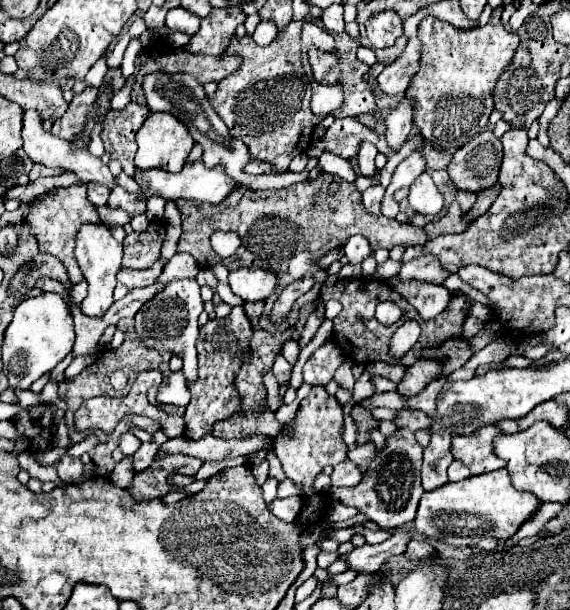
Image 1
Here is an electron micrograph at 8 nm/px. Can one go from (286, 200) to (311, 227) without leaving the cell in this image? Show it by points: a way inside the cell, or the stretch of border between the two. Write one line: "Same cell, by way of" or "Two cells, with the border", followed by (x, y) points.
Same cell, by way of (300, 220)

